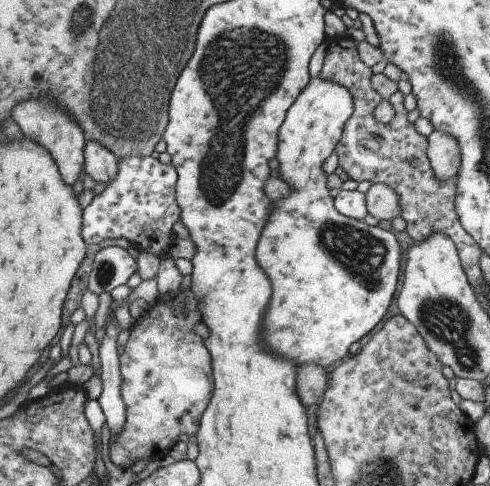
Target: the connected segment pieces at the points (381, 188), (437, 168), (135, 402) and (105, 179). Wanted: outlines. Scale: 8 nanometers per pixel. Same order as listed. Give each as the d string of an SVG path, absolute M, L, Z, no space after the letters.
M373 183L364 195L366 211L373 218L391 220L400 216L398 196L391 187Z
M431 131L426 136L426 153L430 169L440 183L455 176L458 167L458 148L451 135Z
M189 287L179 291L187 291L179 302L183 304L183 308L173 311L177 300L173 299L173 296L165 298L161 296L156 305L149 305L149 308L135 320L130 327L124 347L119 350L119 394L124 404L124 423L122 432L117 431L110 440L108 457L115 466L122 469L130 468L133 462L140 458L155 461L160 455L169 452L179 434L187 434L190 439L193 439L202 412L211 398L214 378L209 354L202 339L193 331L195 324L203 323L198 309L198 300L193 293L189 292Z
M93 141L84 143L83 152L85 176L107 186L115 178L118 158Z

